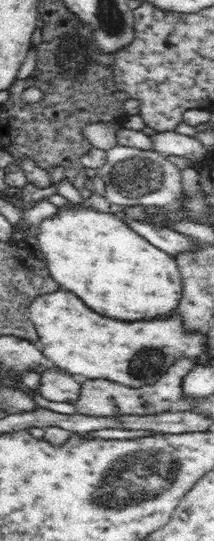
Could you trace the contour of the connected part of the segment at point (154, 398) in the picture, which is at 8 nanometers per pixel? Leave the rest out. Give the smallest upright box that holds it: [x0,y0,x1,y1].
[75,357,192,417]

